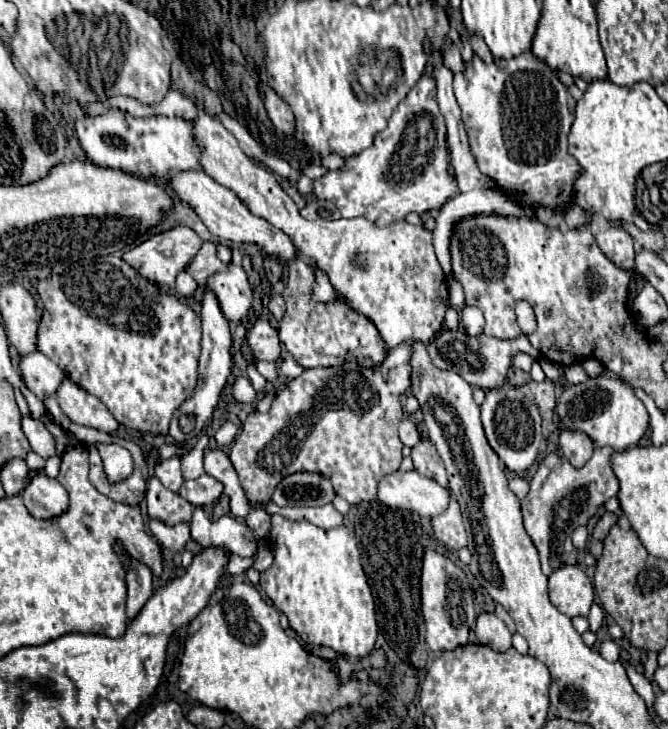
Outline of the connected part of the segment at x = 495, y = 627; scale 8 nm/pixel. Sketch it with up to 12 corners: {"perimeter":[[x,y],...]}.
{"perimeter":[[495,614],[477,616],[475,634],[481,644],[511,648],[511,632]]}

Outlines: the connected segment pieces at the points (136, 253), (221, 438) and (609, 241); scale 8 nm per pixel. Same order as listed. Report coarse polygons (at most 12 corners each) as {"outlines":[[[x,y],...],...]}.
{"outlines":[[[177,226],[123,254],[161,290],[191,264],[203,240]],[[225,424],[215,434],[217,446],[227,448],[235,440],[237,426]],[[623,228],[595,234],[601,252],[619,268],[633,268],[633,238]]]}

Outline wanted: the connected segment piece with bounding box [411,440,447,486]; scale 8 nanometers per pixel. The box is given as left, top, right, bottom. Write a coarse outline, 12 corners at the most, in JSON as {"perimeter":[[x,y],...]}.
{"perimeter":[[431,440],[411,448],[415,470],[447,486],[443,460]]}

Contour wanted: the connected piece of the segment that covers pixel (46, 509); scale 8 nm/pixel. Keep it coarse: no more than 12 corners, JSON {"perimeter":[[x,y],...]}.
{"perimeter":[[45,472],[21,490],[39,520],[63,514],[67,490]]}

